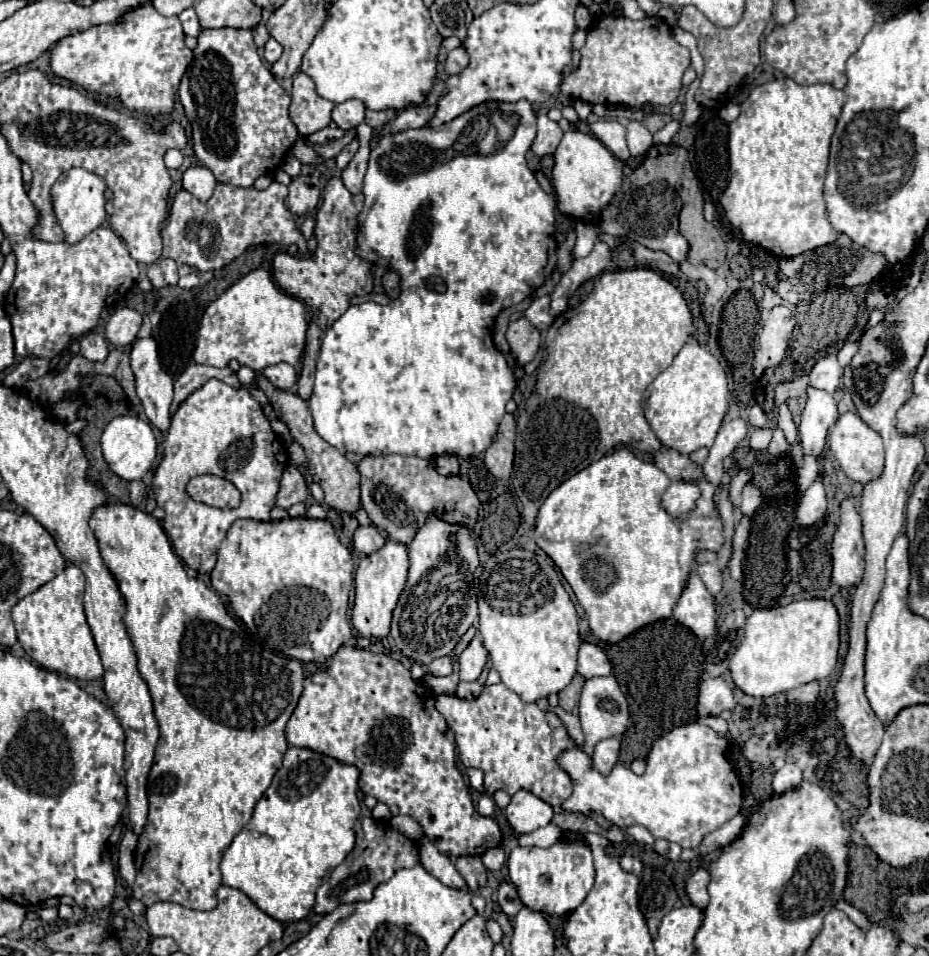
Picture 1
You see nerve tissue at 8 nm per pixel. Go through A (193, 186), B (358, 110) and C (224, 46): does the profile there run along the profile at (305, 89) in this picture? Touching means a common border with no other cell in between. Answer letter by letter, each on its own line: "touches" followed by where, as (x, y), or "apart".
A: apart
B: touches (330, 113)
C: touches (290, 117)

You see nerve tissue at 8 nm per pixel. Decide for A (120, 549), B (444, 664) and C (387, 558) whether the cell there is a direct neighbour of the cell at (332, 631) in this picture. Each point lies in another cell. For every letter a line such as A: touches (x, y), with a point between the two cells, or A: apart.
A: touches (234, 614)
B: apart
C: touches (353, 574)

